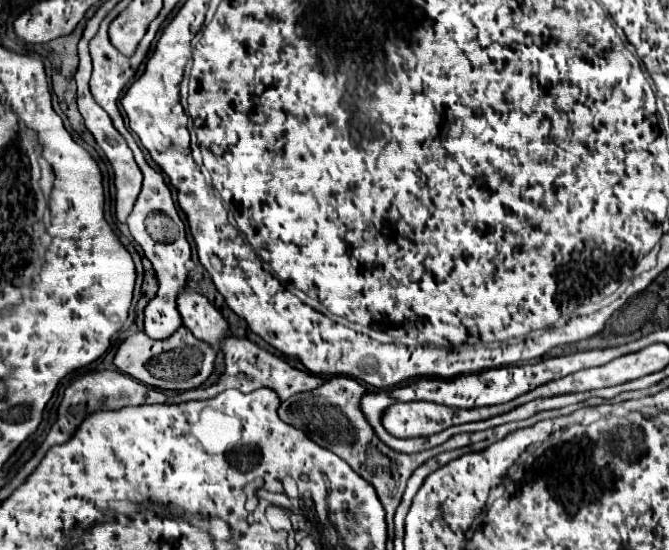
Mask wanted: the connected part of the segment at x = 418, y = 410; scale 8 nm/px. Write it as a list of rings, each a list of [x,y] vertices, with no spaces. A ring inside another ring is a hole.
[[[525,393],[519,399],[511,401],[511,403],[503,403],[499,405],[491,405],[491,407],[479,407],[479,409],[453,409],[445,405],[439,405],[426,401],[411,401],[411,403],[397,403],[391,405],[385,415],[383,415],[383,427],[387,427],[387,431],[395,437],[427,437],[427,435],[435,435],[451,425],[461,425],[461,423],[469,423],[469,421],[479,421],[479,419],[489,419],[495,417],[499,413],[507,413],[527,401],[533,401],[533,393]]]

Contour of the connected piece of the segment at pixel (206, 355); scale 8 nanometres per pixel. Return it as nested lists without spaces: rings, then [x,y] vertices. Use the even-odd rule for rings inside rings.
[[[181,325],[171,337],[157,341],[145,335],[145,331],[137,331],[129,335],[117,349],[115,365],[119,371],[135,377],[141,383],[147,383],[159,391],[187,391],[199,387],[215,367],[217,349],[209,343],[191,335],[191,331]]]

